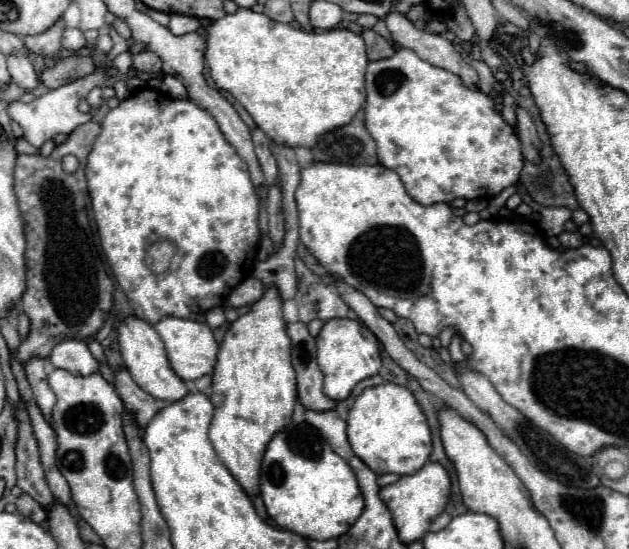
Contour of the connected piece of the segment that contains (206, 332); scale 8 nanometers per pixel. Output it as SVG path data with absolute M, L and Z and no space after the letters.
M165 317L159 323L155 323L153 327L155 327L155 331L159 333L159 337L165 343L167 357L169 357L169 363L171 363L173 371L183 381L195 381L195 379L203 377L203 375L211 375L215 371L219 345L217 345L217 341L213 337L213 331L205 323L179 319L179 317Z

